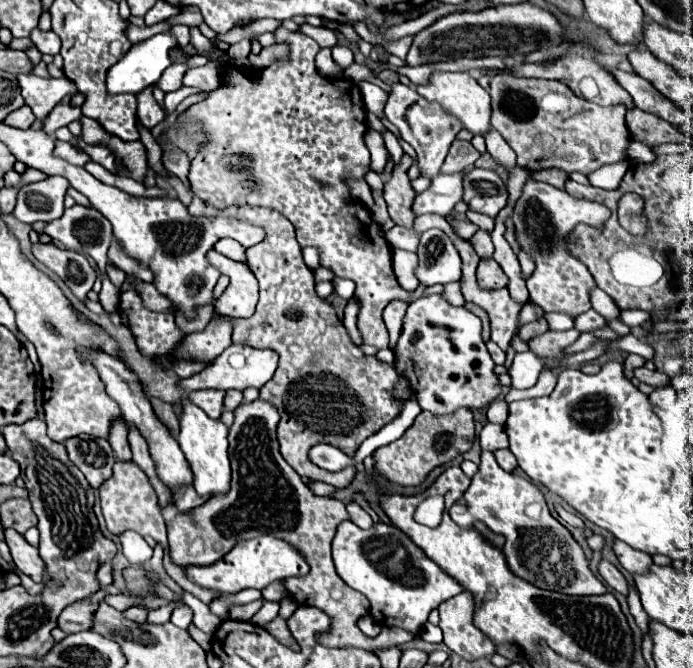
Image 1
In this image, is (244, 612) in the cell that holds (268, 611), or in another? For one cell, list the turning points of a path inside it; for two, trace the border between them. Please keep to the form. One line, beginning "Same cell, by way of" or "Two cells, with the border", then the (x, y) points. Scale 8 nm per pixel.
Two cells, with the border (251, 621), (251, 618), (258, 612), (258, 610), (266, 601)

